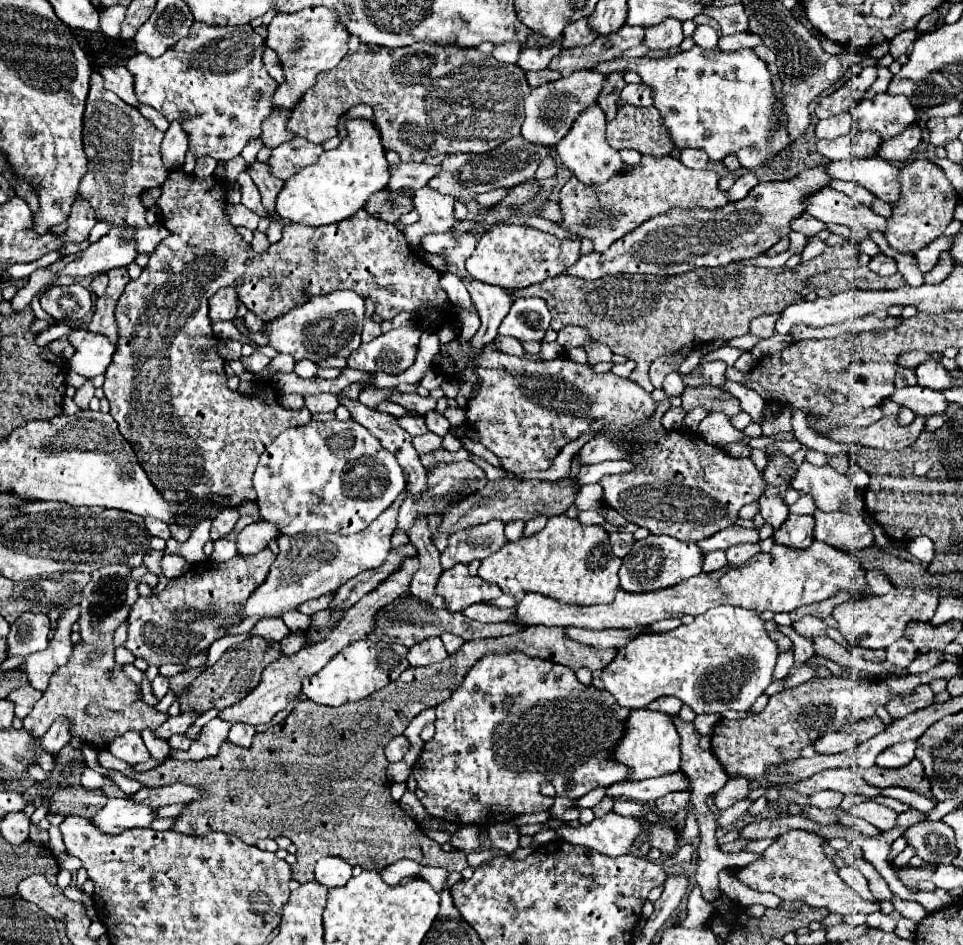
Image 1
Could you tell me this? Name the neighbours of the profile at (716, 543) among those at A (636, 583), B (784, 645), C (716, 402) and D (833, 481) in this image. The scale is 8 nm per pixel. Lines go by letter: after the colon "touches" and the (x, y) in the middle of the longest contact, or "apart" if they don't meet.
A: touches (699, 547)
B: apart
C: apart
D: apart

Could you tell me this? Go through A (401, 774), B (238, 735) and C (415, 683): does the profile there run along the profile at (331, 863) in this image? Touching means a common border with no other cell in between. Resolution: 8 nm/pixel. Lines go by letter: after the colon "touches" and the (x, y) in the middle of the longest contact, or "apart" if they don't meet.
A: apart
B: apart
C: touches (327, 856)

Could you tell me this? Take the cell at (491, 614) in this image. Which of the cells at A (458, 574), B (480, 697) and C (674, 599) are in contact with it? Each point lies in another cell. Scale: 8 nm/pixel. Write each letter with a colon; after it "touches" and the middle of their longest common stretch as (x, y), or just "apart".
A: touches (473, 604)
B: apart
C: touches (506, 608)

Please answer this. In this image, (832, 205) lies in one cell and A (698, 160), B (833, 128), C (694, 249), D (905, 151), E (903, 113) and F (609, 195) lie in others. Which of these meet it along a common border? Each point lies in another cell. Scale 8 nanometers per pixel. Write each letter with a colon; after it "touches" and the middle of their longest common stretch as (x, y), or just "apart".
A: apart
B: apart
C: touches (812, 195)
D: apart
E: apart
F: apart

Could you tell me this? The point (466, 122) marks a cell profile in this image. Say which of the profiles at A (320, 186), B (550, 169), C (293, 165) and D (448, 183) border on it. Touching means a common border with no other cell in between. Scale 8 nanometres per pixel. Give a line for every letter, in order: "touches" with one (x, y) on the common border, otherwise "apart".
A: touches (380, 136)
B: apart
C: touches (308, 140)
D: touches (483, 152)

